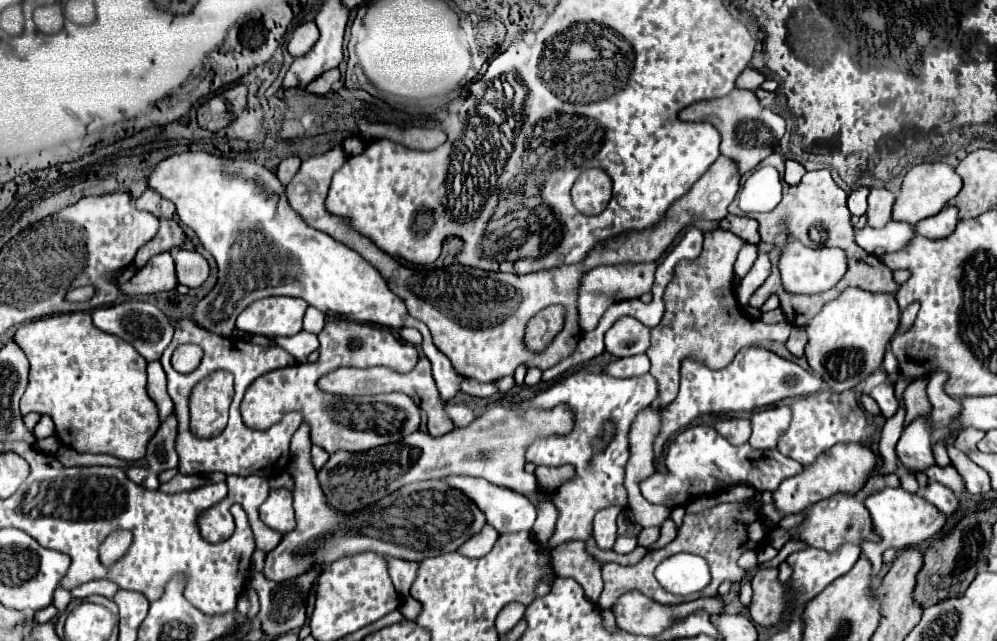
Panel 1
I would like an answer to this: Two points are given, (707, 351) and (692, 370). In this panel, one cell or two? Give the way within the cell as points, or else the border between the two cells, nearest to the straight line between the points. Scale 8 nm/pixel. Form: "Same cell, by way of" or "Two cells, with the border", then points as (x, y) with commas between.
Two cells, with the border (680, 386), (680, 364), (688, 357), (694, 357), (697, 361), (701, 361), (701, 363), (707, 364), (710, 368), (715, 368), (716, 370), (718, 370)

